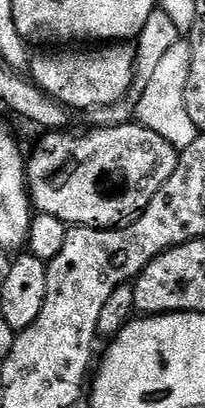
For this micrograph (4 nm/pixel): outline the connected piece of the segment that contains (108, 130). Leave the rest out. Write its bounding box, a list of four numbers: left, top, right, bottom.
[26,121,180,231]

